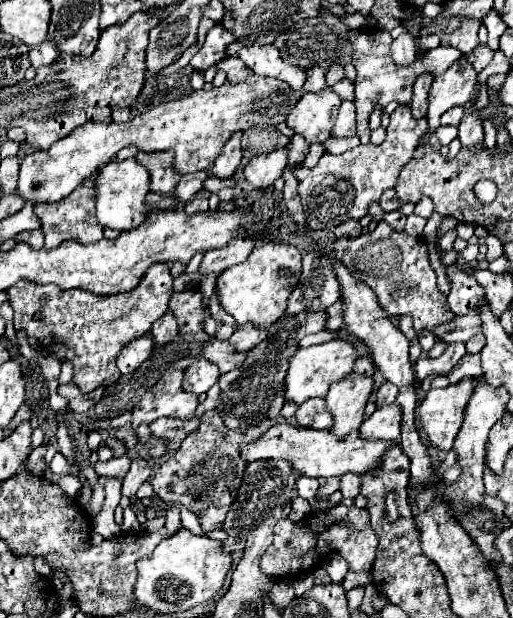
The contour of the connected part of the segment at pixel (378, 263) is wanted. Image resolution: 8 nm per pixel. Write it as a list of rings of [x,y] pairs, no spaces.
[[[380,220],[374,232],[362,232],[356,238],[336,238],[334,256],[352,272],[370,272],[364,282],[376,294],[378,304],[390,316],[410,314],[418,334],[424,328],[432,330],[454,318],[454,314],[448,310],[446,296],[436,286],[436,274],[428,262],[428,246],[422,242],[422,238],[396,232],[384,220]]]

